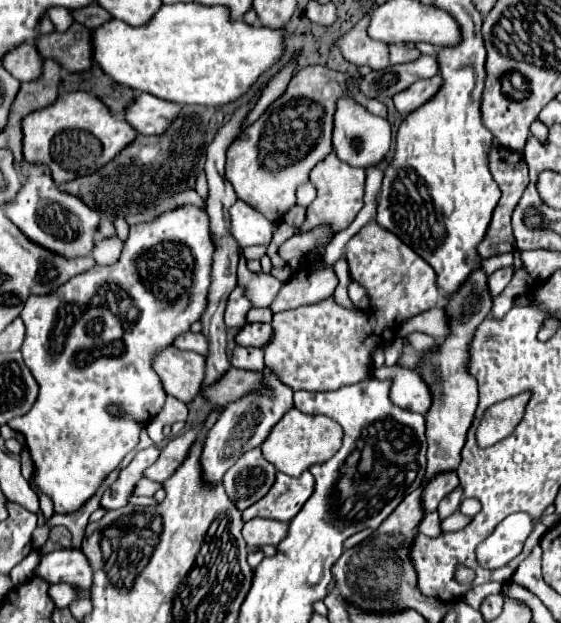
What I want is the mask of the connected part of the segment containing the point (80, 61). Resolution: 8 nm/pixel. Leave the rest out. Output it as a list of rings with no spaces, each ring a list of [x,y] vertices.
[[[73,23],[65,33],[53,31],[49,35],[39,35],[35,47],[41,57],[55,59],[69,73],[87,71],[93,65],[91,33],[81,23]]]

